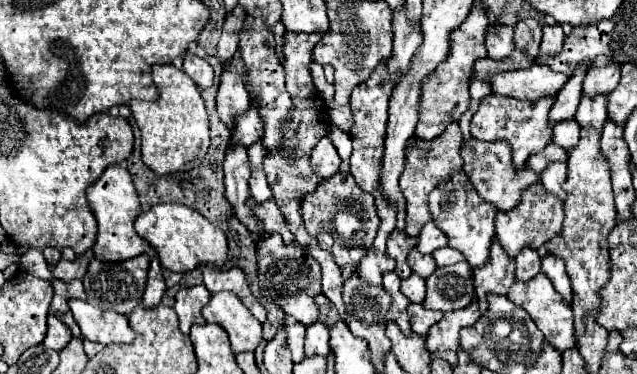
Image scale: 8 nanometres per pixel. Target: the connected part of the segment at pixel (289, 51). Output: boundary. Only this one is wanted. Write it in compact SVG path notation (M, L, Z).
M287 32L287 36L285 36L285 46L283 46L285 86L287 86L287 92L291 94L295 110L293 110L293 118L289 118L289 124L285 124L285 140L281 144L281 152L277 152L277 156L265 156L263 168L265 168L265 174L267 174L267 182L271 184L271 190L273 190L273 198L277 202L277 206L281 206L281 212L287 220L291 234L295 236L295 242L299 242L323 268L323 280L321 280L323 282L323 294L337 306L341 318L347 318L349 312L347 312L347 306L341 298L341 292L343 292L341 268L335 264L333 256L327 250L323 250L313 236L309 236L305 232L303 218L299 214L301 202L293 200L293 192L309 194L317 188L317 176L313 176L313 172L309 172L309 152L329 130L329 116L327 116L325 104L323 104L321 94L317 92L317 88L313 86L313 80L311 80L311 54L313 54L313 48L319 40L321 40L321 36L317 36L317 34Z

